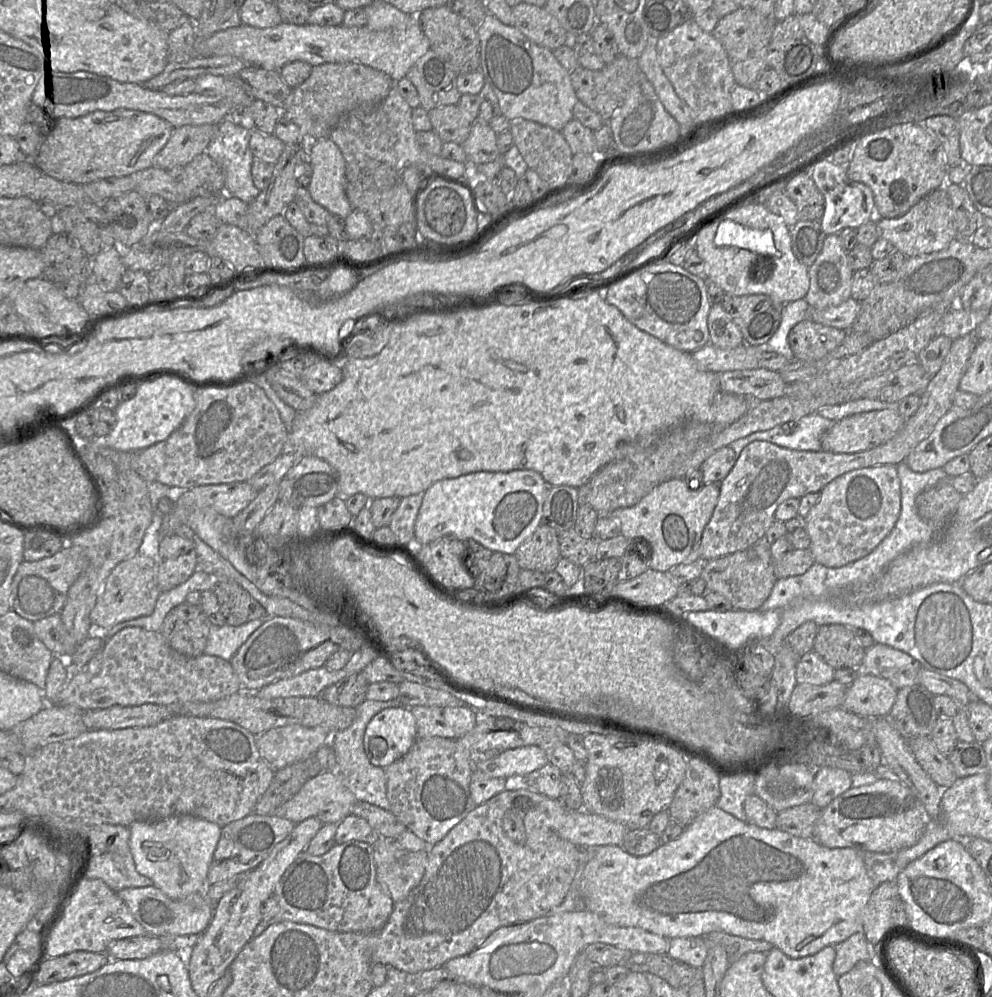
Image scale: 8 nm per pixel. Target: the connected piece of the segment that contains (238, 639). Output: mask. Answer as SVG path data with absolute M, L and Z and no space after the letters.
M258 618L240 626L211 625L203 654L230 661L240 646L263 622L264 618Z

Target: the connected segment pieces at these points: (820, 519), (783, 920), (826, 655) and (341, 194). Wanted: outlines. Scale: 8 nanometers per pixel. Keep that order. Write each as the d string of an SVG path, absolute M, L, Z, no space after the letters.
M883 464L846 472L828 483L820 493L819 501L803 519L803 526L810 537L808 551L815 563L830 568L847 565L872 552L893 529L900 514L900 480L896 465Z
M714 806L686 826L678 839L667 844L661 844L649 855L633 856L627 853L622 846L615 845L599 846L593 849L593 857L583 866L582 896L585 910L596 914L608 924L619 927L640 927L668 940L701 937L711 932L725 932L747 939L769 942L788 957L799 959L814 955L827 946L835 946L857 932L863 932L863 910L875 889L866 872L864 853L865 851L855 848L827 848L814 839L802 839L776 828L760 828L754 824L740 821Z
M841 624L819 626L813 643L816 652L832 668L861 668L866 649L855 638L852 629Z
M329 137L311 140L308 163L312 168L307 187L311 198L330 214L345 219L352 208L345 193L346 162L341 151Z

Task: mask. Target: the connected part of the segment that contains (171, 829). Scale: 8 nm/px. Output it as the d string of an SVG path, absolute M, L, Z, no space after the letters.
M192 815L171 816L157 821L137 821L128 827L129 848L136 871L150 878L154 886L176 900L204 892L221 827Z

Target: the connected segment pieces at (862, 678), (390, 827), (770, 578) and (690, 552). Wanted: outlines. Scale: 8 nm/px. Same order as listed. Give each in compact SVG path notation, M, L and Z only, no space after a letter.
M860 672L847 687L841 707L865 718L882 718L890 712L897 693L889 680Z
M357 801L351 808L351 814L365 819L382 838L397 839L407 830L391 811L368 802Z
M763 539L744 551L738 551L713 560L703 562L701 578L707 591L718 593L727 598L735 610L758 610L769 597L777 581L774 574L774 560L770 544Z
M670 478L654 487L634 506L615 509L610 516L621 524L621 534L625 538L649 547L651 569L667 572L677 565L699 560L702 534L719 494L719 483L706 483L691 489L684 478Z

